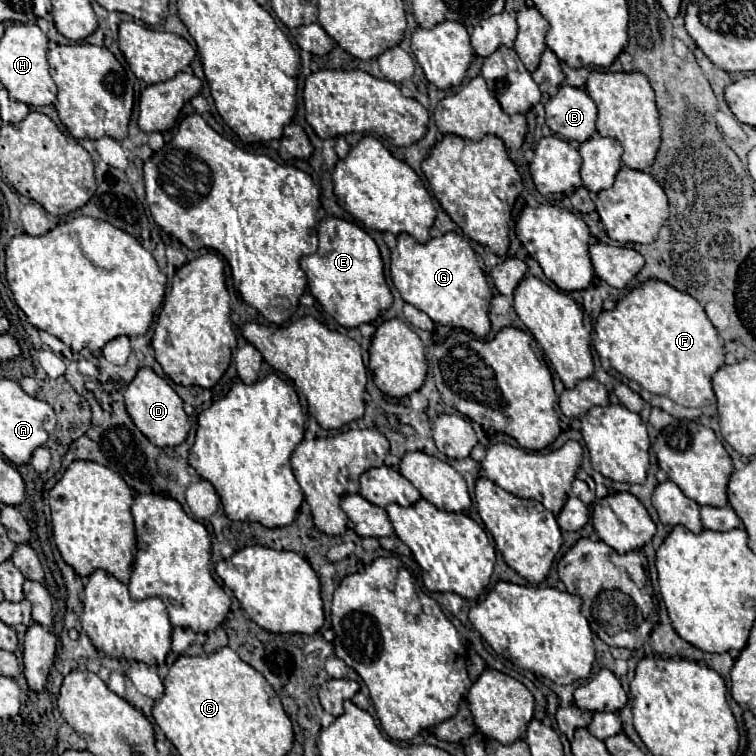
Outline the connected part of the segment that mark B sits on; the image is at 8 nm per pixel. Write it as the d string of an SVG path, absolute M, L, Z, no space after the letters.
M564 84L546 104L546 124L564 140L586 142L596 132L596 104L582 88Z

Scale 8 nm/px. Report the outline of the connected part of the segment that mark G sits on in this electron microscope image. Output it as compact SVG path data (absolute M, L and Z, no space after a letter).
M448 232L420 244L410 234L400 234L398 246L392 250L390 274L402 300L428 314L436 324L460 328L478 338L490 332L488 306L494 294L466 236Z

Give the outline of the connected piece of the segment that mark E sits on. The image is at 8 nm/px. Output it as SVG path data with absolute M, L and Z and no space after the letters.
M340 218L320 222L318 240L318 250L300 260L300 268L308 276L310 294L320 302L324 312L344 328L374 322L382 310L392 306L392 294L384 280L384 264L376 242L354 222Z

